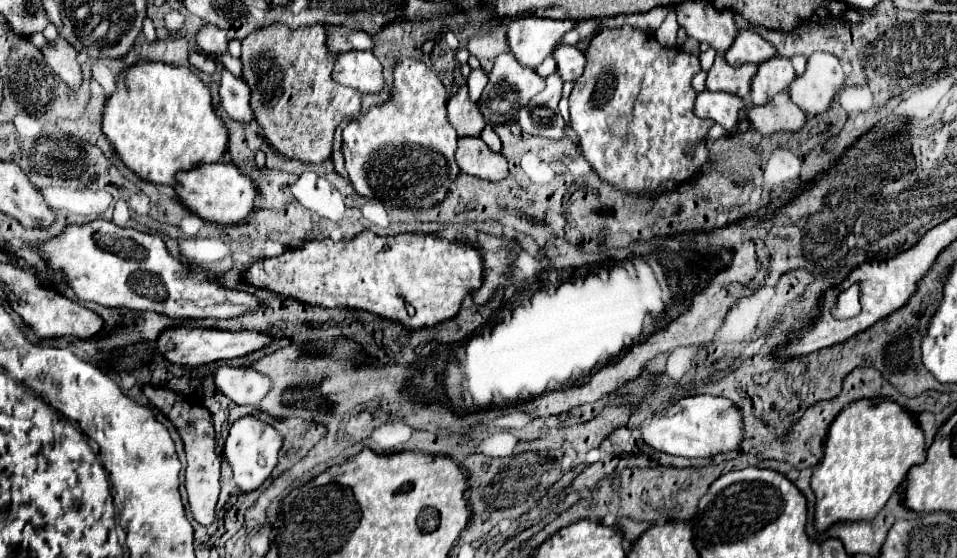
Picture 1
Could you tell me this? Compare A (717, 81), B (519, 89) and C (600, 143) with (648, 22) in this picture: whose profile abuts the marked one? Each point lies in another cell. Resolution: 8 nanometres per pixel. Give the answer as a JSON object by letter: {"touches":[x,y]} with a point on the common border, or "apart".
{"A":"apart","B":"apart","C":{"touches":[616,28]}}

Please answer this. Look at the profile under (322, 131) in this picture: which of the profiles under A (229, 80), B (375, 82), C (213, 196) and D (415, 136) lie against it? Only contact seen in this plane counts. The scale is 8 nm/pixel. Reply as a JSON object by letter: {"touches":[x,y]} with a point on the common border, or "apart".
{"A":{"touches":[250,98]},"B":{"touches":[335,80]},"C":"apart","D":{"touches":[356,118]}}

